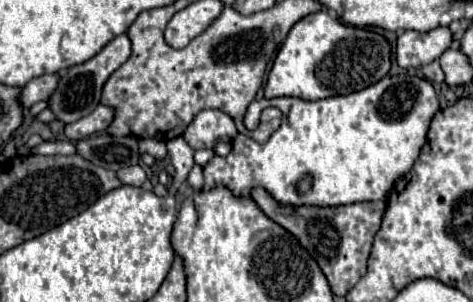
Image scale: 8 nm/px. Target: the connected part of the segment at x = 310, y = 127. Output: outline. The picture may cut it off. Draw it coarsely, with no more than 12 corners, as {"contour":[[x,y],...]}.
{"contour":[[386,75],[278,107],[206,163],[204,189],[260,185],[282,205],[386,199],[440,109],[432,83]]}

